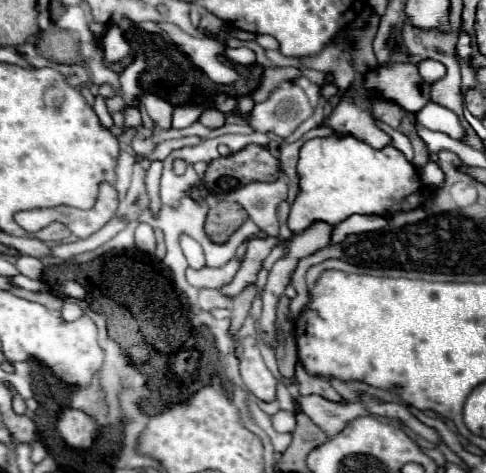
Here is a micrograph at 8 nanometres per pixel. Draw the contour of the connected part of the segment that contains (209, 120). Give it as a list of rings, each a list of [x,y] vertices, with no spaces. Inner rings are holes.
[[[209,110],[209,112],[203,112],[199,122],[207,128],[221,128],[225,124],[225,114],[219,112],[219,110]]]

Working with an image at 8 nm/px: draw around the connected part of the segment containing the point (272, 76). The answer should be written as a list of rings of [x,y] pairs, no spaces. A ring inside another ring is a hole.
[[[271,66],[265,70],[261,86],[255,90],[253,100],[255,102],[265,102],[265,98],[269,98],[269,94],[281,84],[281,82],[295,82],[301,76],[299,68],[279,68],[279,66]]]

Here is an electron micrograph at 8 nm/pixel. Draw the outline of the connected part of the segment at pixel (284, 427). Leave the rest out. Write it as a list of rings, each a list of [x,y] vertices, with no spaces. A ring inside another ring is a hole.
[[[281,410],[277,412],[275,416],[271,416],[273,420],[273,428],[277,432],[293,432],[295,430],[295,414],[293,412],[287,412],[287,410]]]

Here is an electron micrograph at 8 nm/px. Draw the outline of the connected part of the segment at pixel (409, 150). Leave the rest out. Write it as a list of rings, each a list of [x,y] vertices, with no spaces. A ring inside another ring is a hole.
[[[375,120],[377,122],[377,126],[381,128],[381,130],[385,131],[392,139],[392,145],[395,146],[397,149],[401,150],[405,157],[411,161],[413,158],[413,146],[403,133],[391,128],[385,122],[381,122],[381,120]]]

